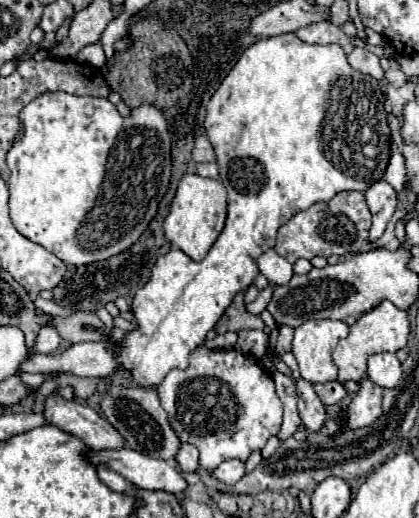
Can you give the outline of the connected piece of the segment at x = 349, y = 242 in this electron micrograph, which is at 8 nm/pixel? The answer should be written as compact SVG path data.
M340 191L328 203L314 203L310 209L296 213L288 223L278 229L276 253L294 263L296 259L312 259L316 255L346 255L358 253L368 239L370 211L362 191Z

